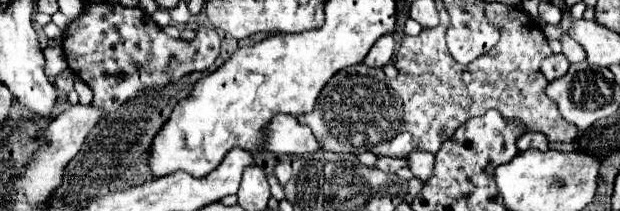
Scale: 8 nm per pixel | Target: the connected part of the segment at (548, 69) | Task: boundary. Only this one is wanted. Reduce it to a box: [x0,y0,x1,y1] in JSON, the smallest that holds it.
[542,55,570,81]

